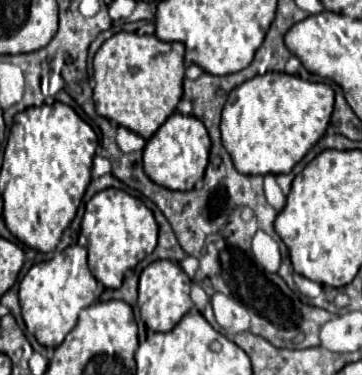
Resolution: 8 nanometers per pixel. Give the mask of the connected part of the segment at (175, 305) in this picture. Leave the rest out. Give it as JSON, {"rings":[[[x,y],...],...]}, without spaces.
{"rings":[[[155,260],[141,272],[141,276],[139,276],[139,306],[133,306],[140,342],[146,338],[145,324],[155,332],[169,332],[193,308],[193,302],[189,298],[189,288],[191,288],[191,278],[181,270],[181,266],[177,262]]]}

